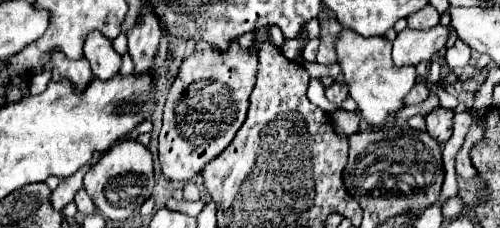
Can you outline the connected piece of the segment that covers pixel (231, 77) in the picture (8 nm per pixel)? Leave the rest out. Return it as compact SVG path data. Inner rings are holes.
M236 40L230 42L226 54L218 54L218 50L206 46L182 60L180 72L168 92L164 124L158 136L158 160L168 180L192 180L232 142L246 118L248 96L256 82L256 68L256 56L240 48ZM216 82L222 86L216 86Z

